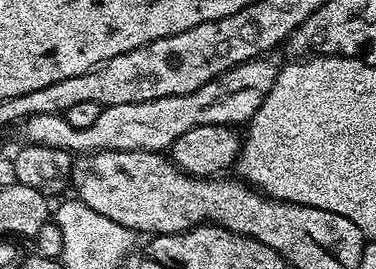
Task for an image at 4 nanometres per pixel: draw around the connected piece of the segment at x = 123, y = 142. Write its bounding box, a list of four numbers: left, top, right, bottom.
[23,56,278,156]

